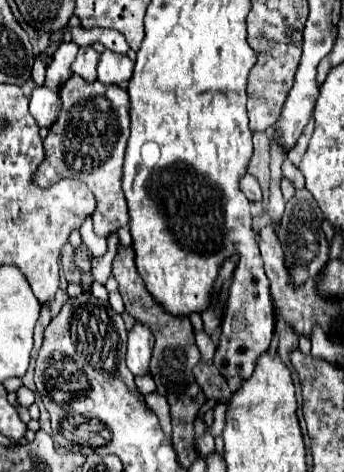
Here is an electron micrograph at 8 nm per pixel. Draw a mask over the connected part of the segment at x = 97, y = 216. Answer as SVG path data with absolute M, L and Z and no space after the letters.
M79 75L61 87L61 113L45 137L45 161L41 163L35 181L49 187L65 177L81 179L95 195L97 209L93 211L93 231L97 237L107 237L129 223L127 203L121 189L121 167L129 139L129 93L119 85L103 85L85 81Z

